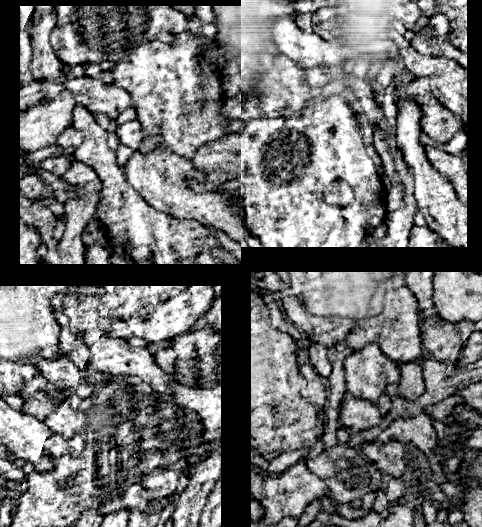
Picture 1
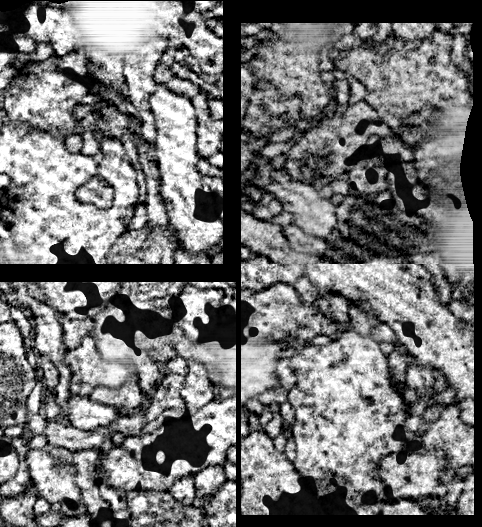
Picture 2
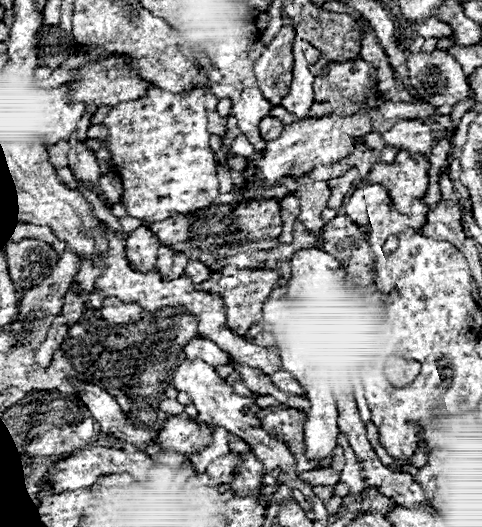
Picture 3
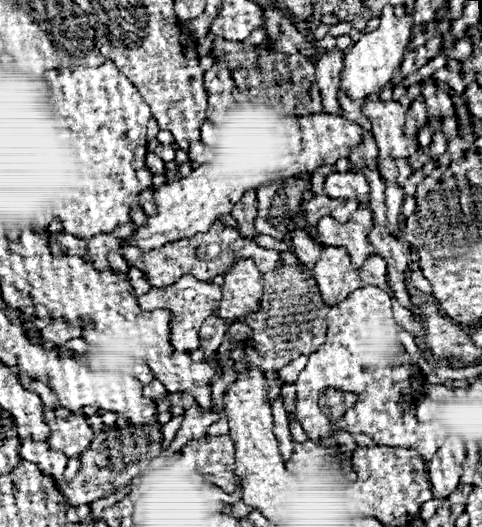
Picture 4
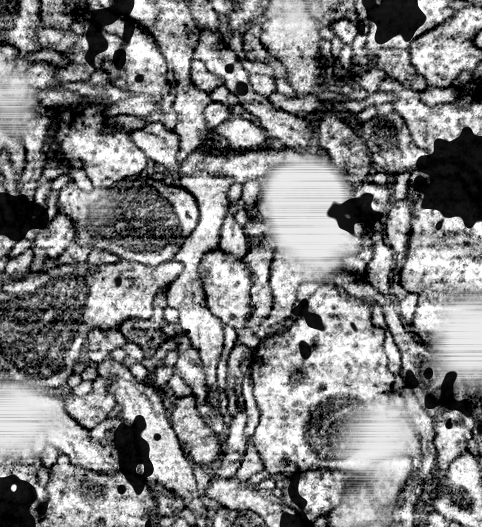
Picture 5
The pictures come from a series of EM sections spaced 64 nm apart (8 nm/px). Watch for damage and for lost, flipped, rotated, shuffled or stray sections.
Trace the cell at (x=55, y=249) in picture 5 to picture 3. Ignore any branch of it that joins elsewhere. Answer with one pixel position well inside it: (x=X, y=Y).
(x=142, y=246)

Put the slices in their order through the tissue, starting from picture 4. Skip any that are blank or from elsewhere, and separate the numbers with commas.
4, 2, 3, 1, 5

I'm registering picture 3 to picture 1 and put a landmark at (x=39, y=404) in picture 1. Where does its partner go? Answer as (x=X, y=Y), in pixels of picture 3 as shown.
(x=203, y=433)

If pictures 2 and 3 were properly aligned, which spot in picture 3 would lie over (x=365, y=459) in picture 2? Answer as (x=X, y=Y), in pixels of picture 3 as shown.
(x=137, y=96)

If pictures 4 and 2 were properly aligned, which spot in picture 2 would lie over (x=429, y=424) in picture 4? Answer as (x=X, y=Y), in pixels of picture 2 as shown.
(x=2, y=165)

